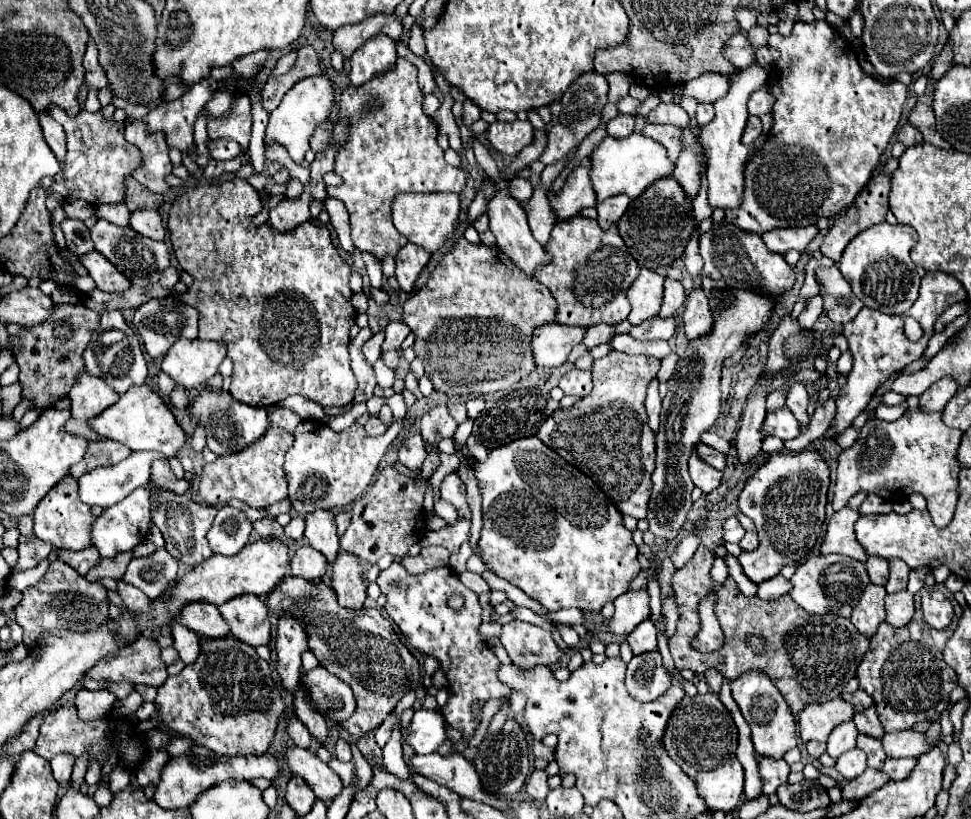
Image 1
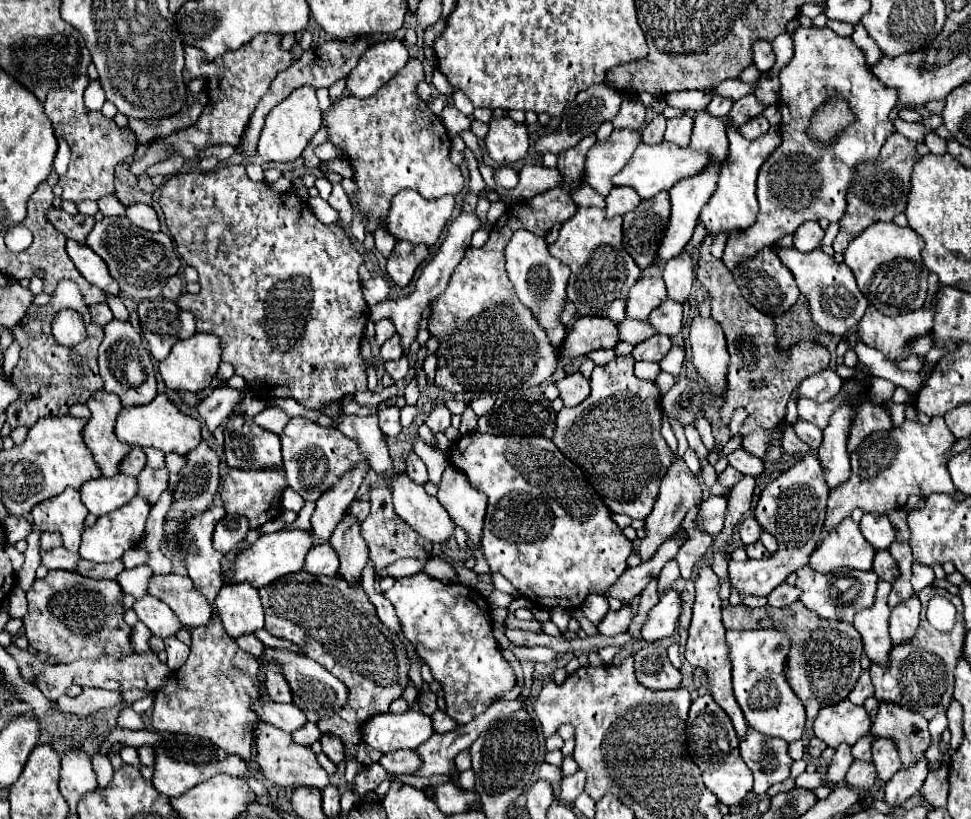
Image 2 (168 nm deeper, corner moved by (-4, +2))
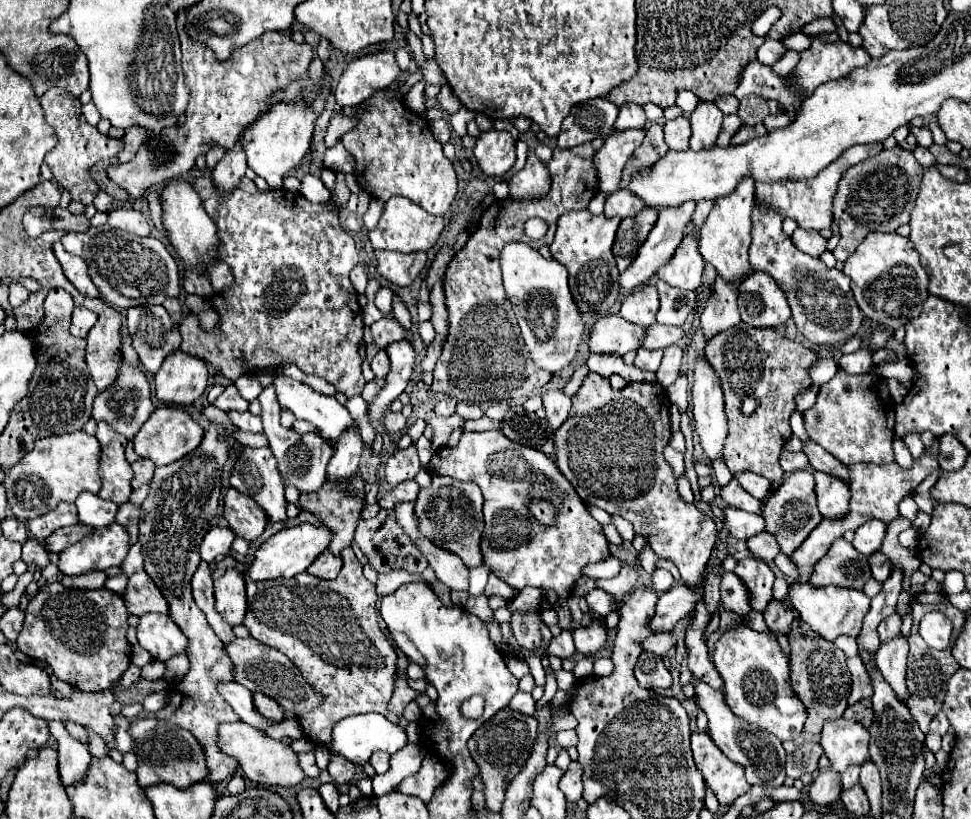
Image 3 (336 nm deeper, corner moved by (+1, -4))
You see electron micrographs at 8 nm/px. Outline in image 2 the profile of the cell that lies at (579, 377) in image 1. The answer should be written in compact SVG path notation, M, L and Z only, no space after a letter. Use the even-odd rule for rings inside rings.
M574 373L556 381L556 387L560 391L560 399L564 401L564 407L574 407L590 395L590 381L584 379L582 373Z

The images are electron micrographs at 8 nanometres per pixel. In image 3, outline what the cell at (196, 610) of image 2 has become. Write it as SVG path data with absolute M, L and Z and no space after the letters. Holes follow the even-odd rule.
M137 571L129 577L129 587L123 595L129 613L145 615L145 613L169 613L169 603L161 589L153 583L153 579L145 571Z

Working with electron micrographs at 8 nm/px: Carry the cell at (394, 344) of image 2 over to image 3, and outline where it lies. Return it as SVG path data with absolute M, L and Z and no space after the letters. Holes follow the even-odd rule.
M383 349L373 357L371 369L373 369L373 373L377 377L387 377L387 373L389 373L389 357L387 357L387 353Z

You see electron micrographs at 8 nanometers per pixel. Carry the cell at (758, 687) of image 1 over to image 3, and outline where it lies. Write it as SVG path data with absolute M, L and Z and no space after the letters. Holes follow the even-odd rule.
M747 625L733 627L715 643L713 663L725 683L725 701L737 717L759 725L781 741L793 741L803 731L807 709L791 689L789 657L775 635L757 633Z

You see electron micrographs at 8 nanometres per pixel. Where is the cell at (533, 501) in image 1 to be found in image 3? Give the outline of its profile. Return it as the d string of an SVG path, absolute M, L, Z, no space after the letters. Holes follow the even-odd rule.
M501 431L463 433L455 447L437 449L427 469L435 475L471 481L481 487L485 499L483 561L493 575L515 591L529 585L555 591L557 597L567 599L587 563L611 557L603 525L593 519L571 481L557 469L555 459L543 451L513 443ZM529 499L549 499L557 511L555 525L537 523L529 513Z

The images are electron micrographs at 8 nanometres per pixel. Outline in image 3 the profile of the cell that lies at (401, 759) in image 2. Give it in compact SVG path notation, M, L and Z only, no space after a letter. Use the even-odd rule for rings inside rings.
M377 751L371 755L369 763L373 765L373 769L377 773L387 773L389 771L389 753L383 753L383 751Z

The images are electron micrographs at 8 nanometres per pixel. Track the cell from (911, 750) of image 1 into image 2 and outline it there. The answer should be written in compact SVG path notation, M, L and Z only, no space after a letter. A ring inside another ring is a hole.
M876 739L872 745L872 763L876 767L878 777L886 783L890 781L890 777L894 777L894 773L898 773L900 769L900 757L898 757L898 749L894 747L894 743L890 739Z

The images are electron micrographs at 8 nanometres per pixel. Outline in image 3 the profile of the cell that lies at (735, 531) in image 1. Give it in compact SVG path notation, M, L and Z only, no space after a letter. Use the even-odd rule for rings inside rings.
M761 531L751 539L747 539L747 547L755 557L761 557L763 561L773 561L773 557L779 553L775 537L767 531Z

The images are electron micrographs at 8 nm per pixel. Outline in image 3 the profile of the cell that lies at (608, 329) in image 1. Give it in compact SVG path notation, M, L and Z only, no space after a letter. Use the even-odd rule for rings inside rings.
M653 323L651 327L645 329L641 345L645 349L665 349L665 347L677 343L681 337L683 337L683 329L679 329L679 327L665 327L665 325Z

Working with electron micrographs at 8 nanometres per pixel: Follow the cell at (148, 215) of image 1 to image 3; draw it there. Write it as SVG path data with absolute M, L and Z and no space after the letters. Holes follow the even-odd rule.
M119 207L119 209L109 211L109 225L123 229L127 233L139 235L139 237L147 237L151 233L151 225L145 219L145 215L131 207Z

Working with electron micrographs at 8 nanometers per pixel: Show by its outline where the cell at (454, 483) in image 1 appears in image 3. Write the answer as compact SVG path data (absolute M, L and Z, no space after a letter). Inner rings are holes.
M433 475L433 483L427 489L419 491L417 497L417 515L421 519L421 533L429 535L433 543L457 553L467 567L483 563L479 541L483 533L483 497L481 489L475 483L463 483L453 477Z

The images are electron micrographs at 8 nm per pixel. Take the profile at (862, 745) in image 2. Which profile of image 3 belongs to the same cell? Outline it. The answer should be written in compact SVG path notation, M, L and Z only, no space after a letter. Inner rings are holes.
M849 765L847 767L847 771L843 773L843 789L849 789L859 781L859 771L861 771L861 765Z

